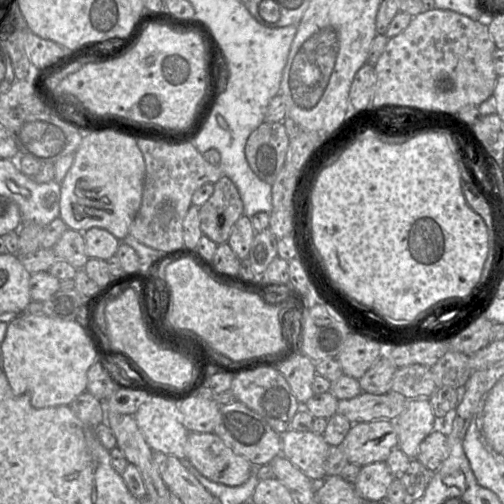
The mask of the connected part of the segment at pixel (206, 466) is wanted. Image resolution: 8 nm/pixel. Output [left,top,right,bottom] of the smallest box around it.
[185,432,252,486]

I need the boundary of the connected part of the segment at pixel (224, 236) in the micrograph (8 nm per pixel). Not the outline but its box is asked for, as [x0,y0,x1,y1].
[199,176,243,244]

